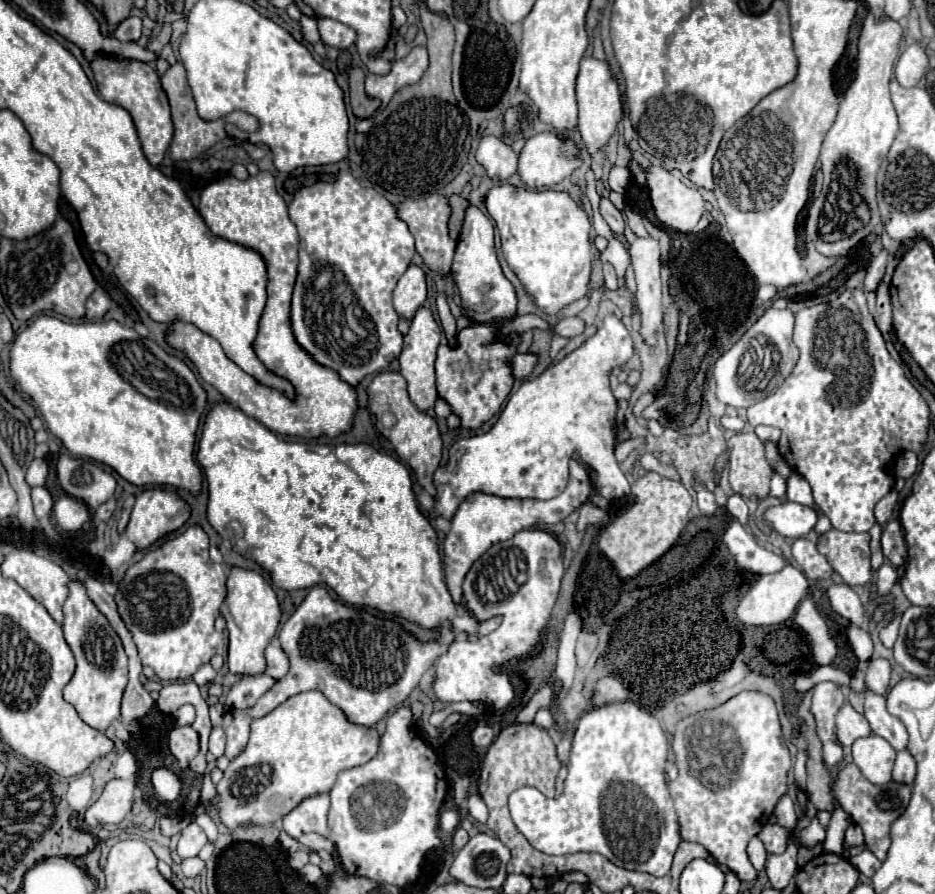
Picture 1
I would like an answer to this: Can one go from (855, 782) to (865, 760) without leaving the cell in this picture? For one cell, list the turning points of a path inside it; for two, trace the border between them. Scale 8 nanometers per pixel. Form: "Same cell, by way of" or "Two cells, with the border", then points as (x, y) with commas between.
Two cells, with the border (850, 760), (875, 785), (886, 785), (892, 780)

